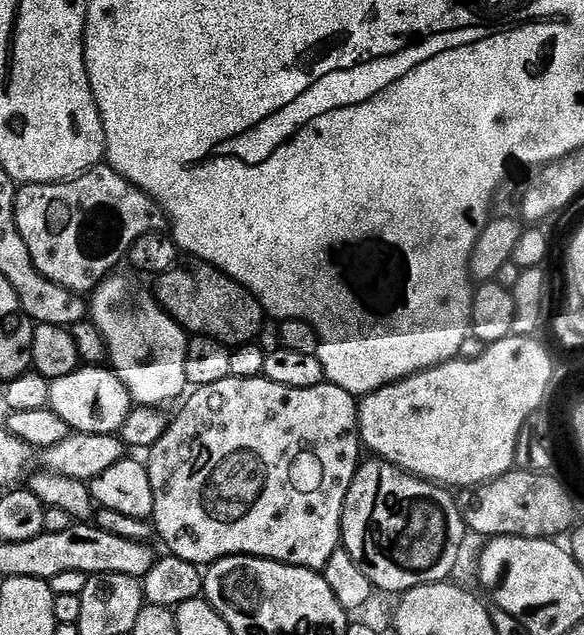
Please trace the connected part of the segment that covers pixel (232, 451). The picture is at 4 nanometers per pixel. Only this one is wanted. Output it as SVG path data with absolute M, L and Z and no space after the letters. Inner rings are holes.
M264 376L252 379L229 377L216 380L216 384L199 386L193 393L181 403L182 411L176 416L173 415L167 431L160 437L159 442L149 448L150 462L145 463L148 476L152 480L154 497L152 526L156 534L162 537L163 544L170 549L167 551L173 557L191 562L199 568L209 567L222 558L230 558L233 554L249 554L252 558L271 558L274 562L282 562L285 566L303 566L306 570L325 571L328 560L332 560L334 553L342 546L342 513L348 488L360 465L359 399L353 394L344 392L344 388L333 386L325 380L316 388L288 388Z

